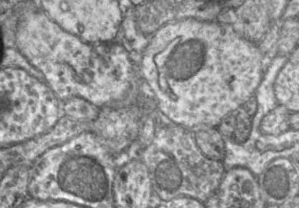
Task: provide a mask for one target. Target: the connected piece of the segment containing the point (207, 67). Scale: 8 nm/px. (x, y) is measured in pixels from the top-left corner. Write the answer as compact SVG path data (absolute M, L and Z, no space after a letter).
M183 20L161 27L149 37L143 54L138 55L138 65L139 75L152 91L157 110L187 130L217 128L224 118L243 107L255 94L264 75L257 45L239 36L229 26L200 20Z

